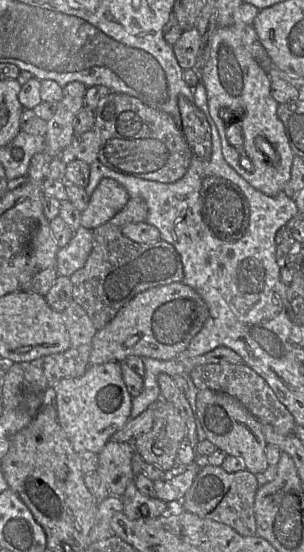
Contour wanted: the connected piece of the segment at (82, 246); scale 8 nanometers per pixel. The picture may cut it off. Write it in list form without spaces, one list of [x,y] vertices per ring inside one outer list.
[[[80,226],[70,242],[58,250],[56,270],[58,275],[70,276],[81,269],[93,248],[92,230]]]

